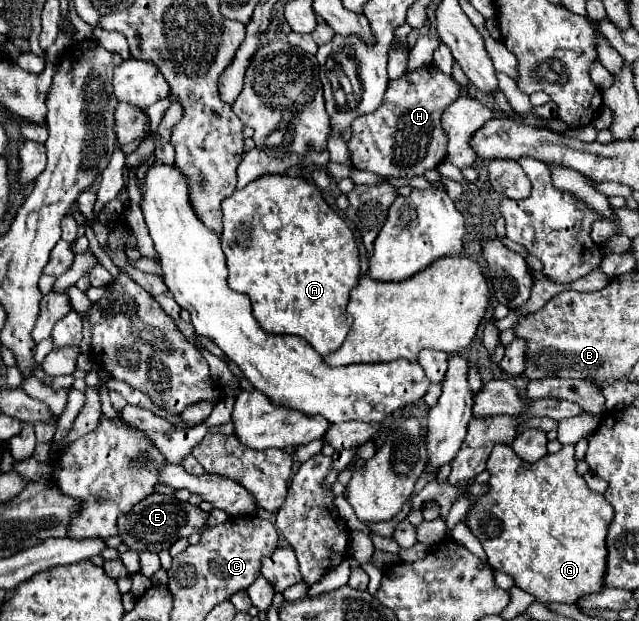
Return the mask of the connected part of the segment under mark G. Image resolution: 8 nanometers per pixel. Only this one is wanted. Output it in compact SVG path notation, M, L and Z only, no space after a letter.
M495 445L493 453L491 453L491 457L489 457L489 461L487 461L487 471L491 473L489 493L477 499L475 507L471 509L471 513L469 513L467 519L465 519L467 527L479 537L479 541L481 541L485 553L487 553L487 563L489 563L493 569L499 569L499 571L511 575L511 577L515 579L517 587L521 587L523 591L531 593L537 601L547 603L547 605L549 605L549 603L569 603L569 605L573 605L573 603L577 603L581 597L591 595L591 593L599 593L599 591L605 587L605 581L603 581L603 579L605 579L603 575L605 575L605 569L607 569L607 545L605 545L605 537L607 537L607 529L609 529L609 523L613 521L613 513L615 513L615 511L613 511L613 507L607 503L607 499L605 499L603 495L593 493L593 491L587 487L585 479L577 475L573 451L575 451L575 445L563 445L563 449L561 449L559 453L555 453L555 455L545 455L545 457L541 457L541 461L537 461L535 465L531 465L531 463L525 463L523 459L519 459L519 457L513 453L513 449L511 449L509 445Z

